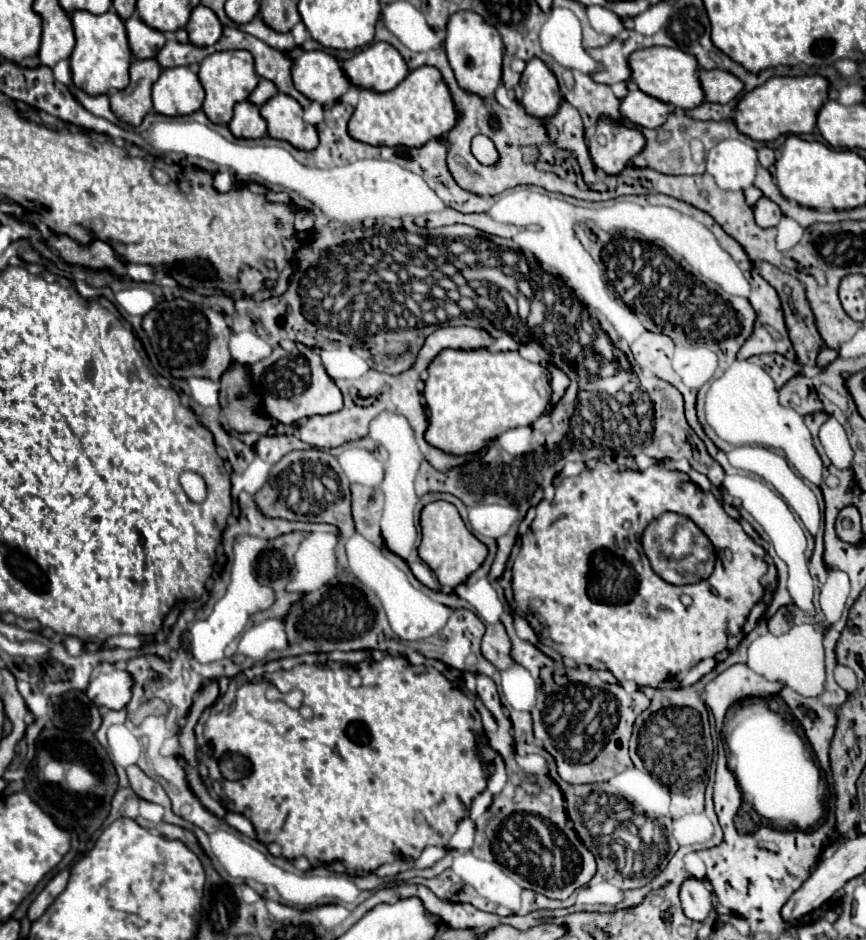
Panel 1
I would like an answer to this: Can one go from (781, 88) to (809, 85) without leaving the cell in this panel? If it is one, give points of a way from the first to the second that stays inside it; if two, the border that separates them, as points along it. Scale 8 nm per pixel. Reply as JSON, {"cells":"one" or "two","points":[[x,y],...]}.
{"cells":"one","points":[[795,83]]}

